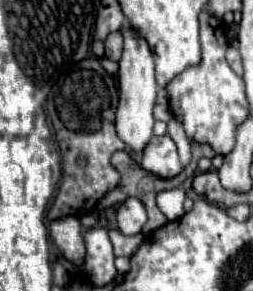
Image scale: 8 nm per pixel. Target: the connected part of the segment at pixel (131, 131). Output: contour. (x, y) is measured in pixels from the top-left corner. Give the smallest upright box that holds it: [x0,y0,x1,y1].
[116,27,158,163]

